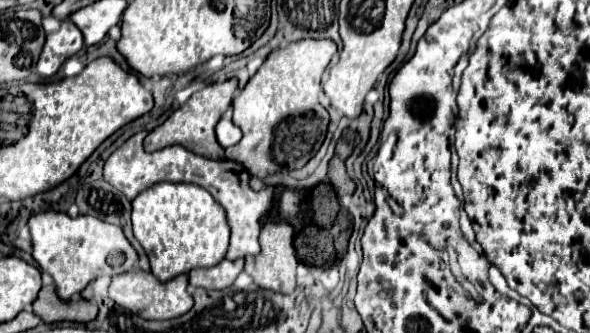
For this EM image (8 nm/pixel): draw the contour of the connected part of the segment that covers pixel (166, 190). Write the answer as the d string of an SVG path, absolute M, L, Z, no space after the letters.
M158 183L142 191L132 201L132 225L134 237L144 247L152 273L160 281L170 281L196 267L214 267L226 257L230 227L224 209L198 185Z

